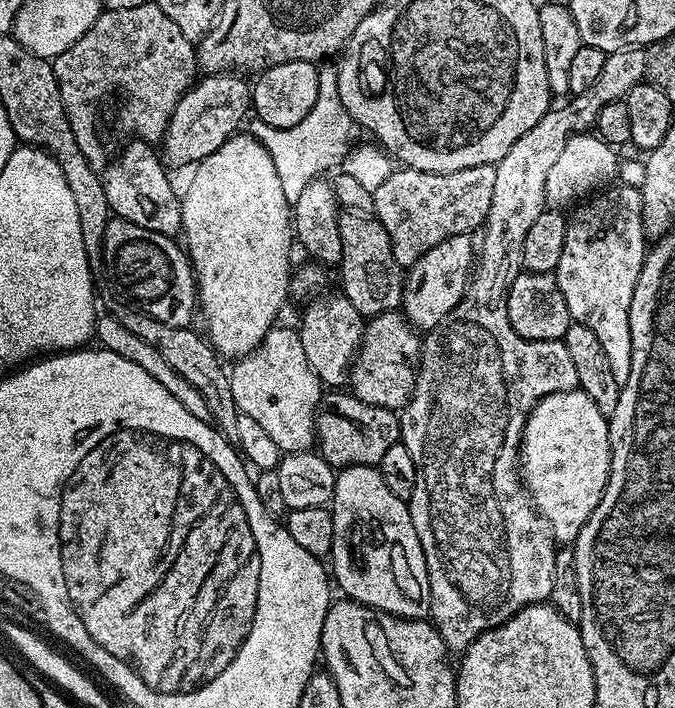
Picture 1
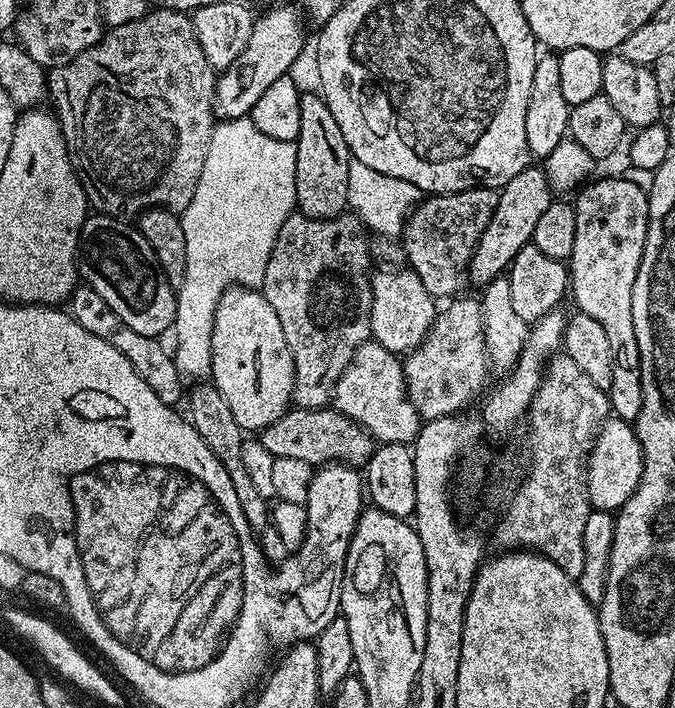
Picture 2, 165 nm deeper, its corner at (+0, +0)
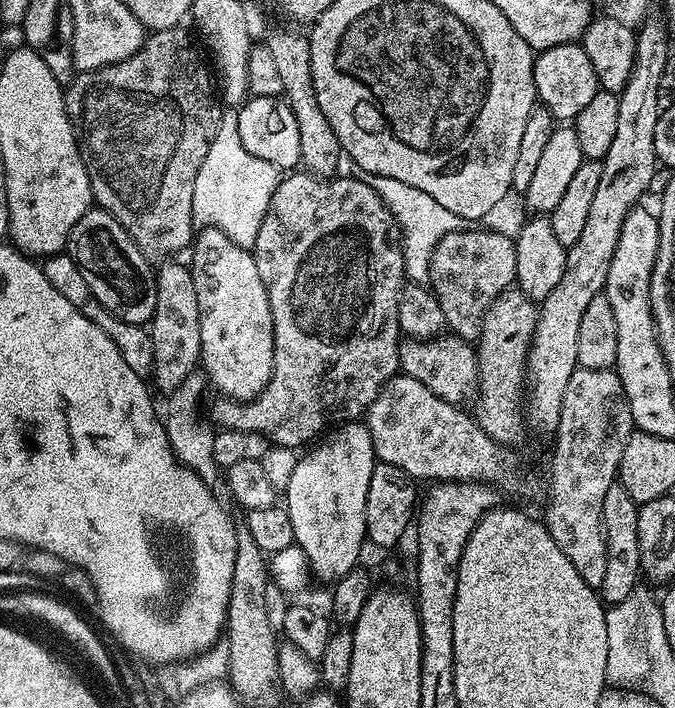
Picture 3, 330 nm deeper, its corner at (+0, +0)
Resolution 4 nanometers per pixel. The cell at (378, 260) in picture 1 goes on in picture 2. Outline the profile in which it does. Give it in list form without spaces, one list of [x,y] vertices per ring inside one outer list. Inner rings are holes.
[[[407,266],[371,273],[372,305],[370,306],[371,339],[386,346],[388,352],[407,354],[414,351],[432,328],[438,311],[437,301],[422,286],[422,278]]]

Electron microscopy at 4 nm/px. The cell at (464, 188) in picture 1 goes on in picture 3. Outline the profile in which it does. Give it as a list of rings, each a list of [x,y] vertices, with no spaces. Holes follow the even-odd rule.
[[[484,226],[442,237],[430,258],[430,287],[442,306],[447,331],[469,342],[480,339],[480,323],[493,300],[516,283],[516,241],[511,235],[487,232]]]

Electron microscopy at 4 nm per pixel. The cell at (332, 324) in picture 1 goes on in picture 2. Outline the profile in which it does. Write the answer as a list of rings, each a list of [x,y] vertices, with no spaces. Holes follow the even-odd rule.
[[[371,338],[358,346],[342,378],[338,378],[332,391],[332,404],[342,414],[361,424],[371,434],[373,441],[380,444],[411,445],[420,433],[422,421],[408,397],[401,357],[388,352],[386,346]]]

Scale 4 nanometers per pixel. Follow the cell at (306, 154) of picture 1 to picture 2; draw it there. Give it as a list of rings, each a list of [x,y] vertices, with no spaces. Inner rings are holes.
[[[251,115],[220,120],[213,127],[202,174],[196,179],[194,198],[190,198],[190,206],[186,206],[184,211],[179,213],[182,234],[186,234],[186,274],[176,294],[174,359],[181,377],[189,381],[192,379],[192,382],[204,382],[209,379],[214,314],[218,310],[222,294],[228,291],[233,282],[262,282],[266,278],[266,262],[270,262],[270,250],[274,250],[278,230],[282,230],[282,222],[286,222],[286,218],[291,216],[296,208],[295,169],[295,143],[262,134],[262,130],[254,126]]]

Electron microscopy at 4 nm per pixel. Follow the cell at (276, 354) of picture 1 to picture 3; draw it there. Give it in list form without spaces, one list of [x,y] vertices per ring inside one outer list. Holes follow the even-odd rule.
[[[201,227],[191,245],[190,267],[200,311],[200,364],[207,383],[229,400],[253,400],[270,382],[274,370],[274,322],[270,314],[268,291],[258,274],[251,251],[235,244],[217,228]]]

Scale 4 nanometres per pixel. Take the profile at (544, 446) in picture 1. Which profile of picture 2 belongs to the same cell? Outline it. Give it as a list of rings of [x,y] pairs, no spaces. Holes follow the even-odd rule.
[[[609,418],[604,421],[596,440],[592,443],[592,452],[586,461],[586,479],[588,482],[588,501],[593,509],[615,513],[636,492],[642,478],[644,455],[636,437],[636,429],[629,421]]]

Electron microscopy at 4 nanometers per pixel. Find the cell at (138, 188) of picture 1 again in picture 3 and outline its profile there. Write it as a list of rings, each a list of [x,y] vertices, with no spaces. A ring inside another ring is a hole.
[[[169,258],[155,269],[156,301],[150,321],[150,331],[154,342],[154,366],[151,383],[156,383],[157,393],[171,394],[182,386],[191,372],[200,364],[200,311],[198,293],[194,290],[194,278],[187,263],[179,264],[179,259]]]

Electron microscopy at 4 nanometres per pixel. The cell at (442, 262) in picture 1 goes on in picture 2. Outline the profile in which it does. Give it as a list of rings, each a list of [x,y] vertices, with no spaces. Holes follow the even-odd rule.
[[[529,166],[522,170],[500,192],[500,201],[482,234],[482,238],[472,251],[472,261],[468,263],[467,279],[470,278],[479,286],[487,286],[492,280],[505,275],[512,266],[512,260],[525,246],[532,243],[534,226],[538,226],[538,218],[546,211],[554,199],[543,167]]]

